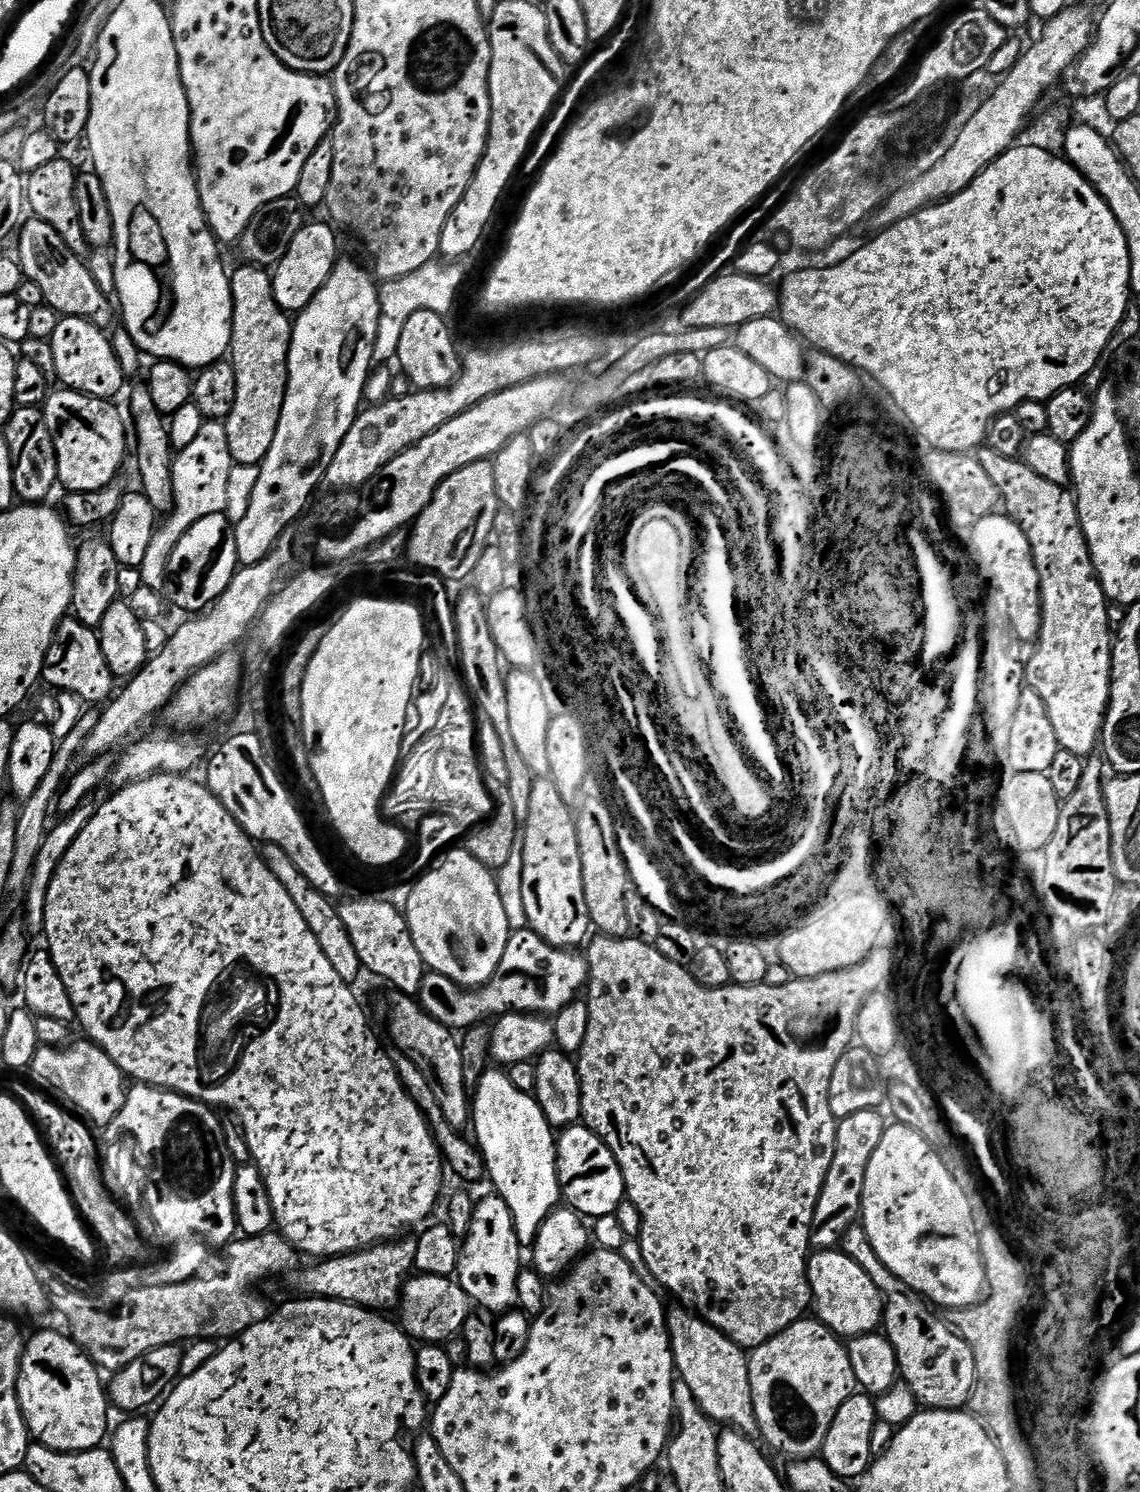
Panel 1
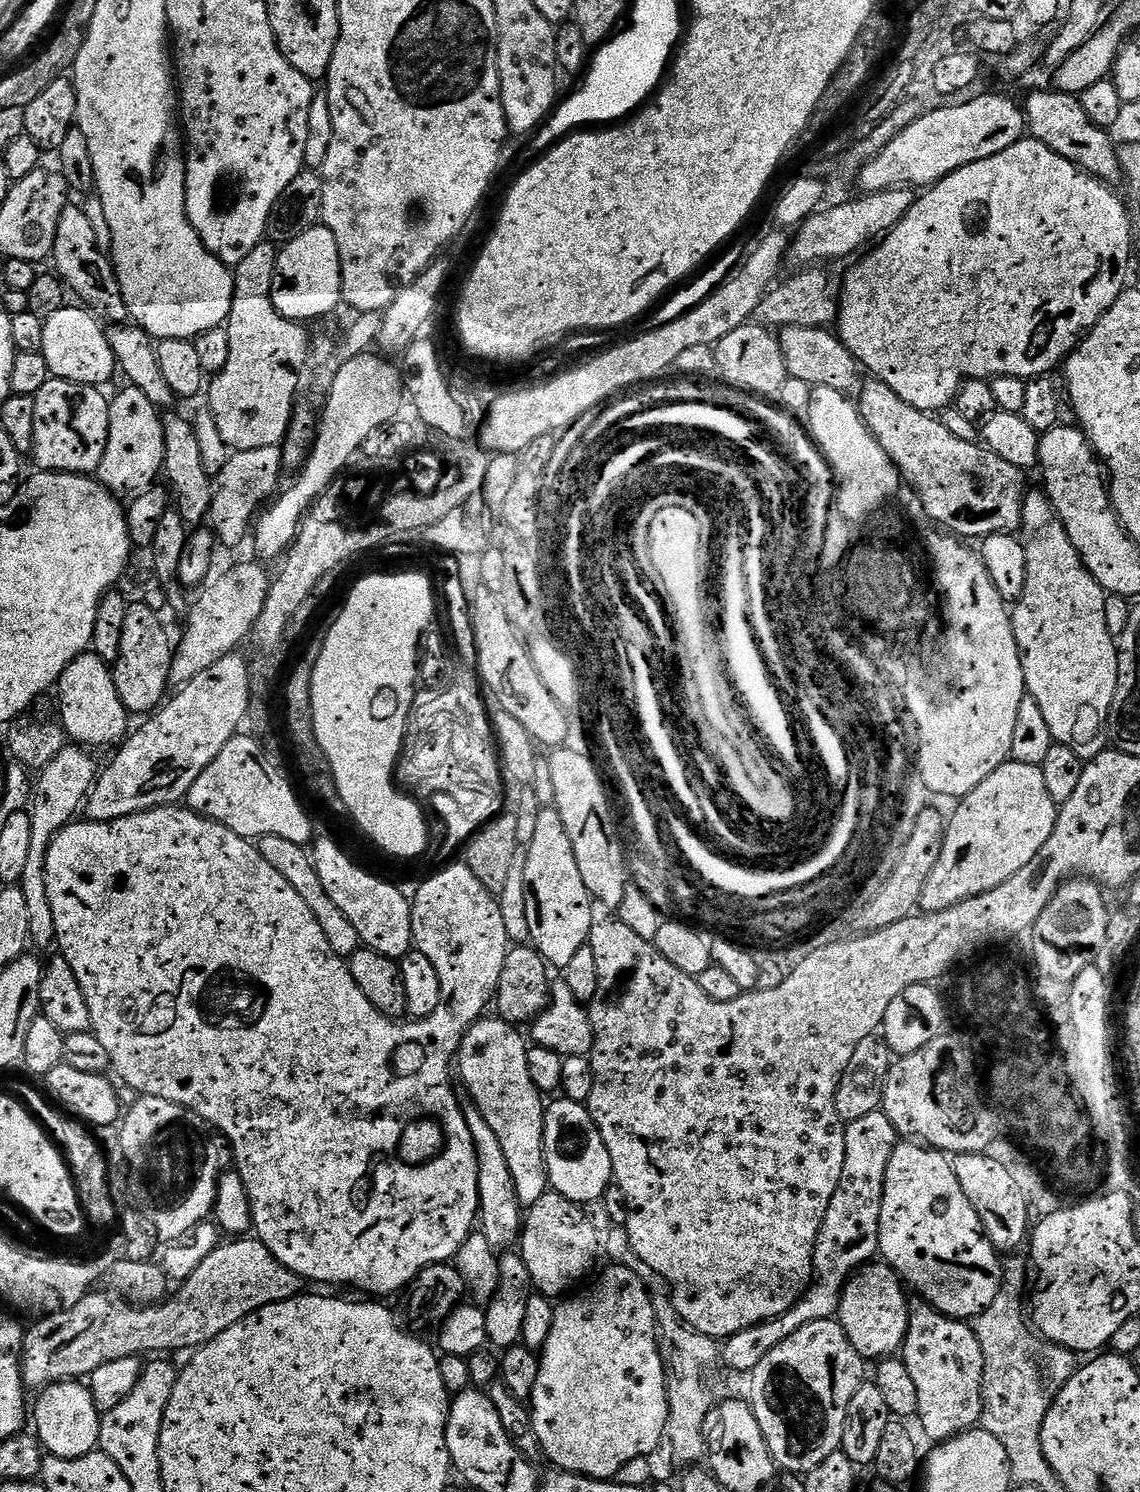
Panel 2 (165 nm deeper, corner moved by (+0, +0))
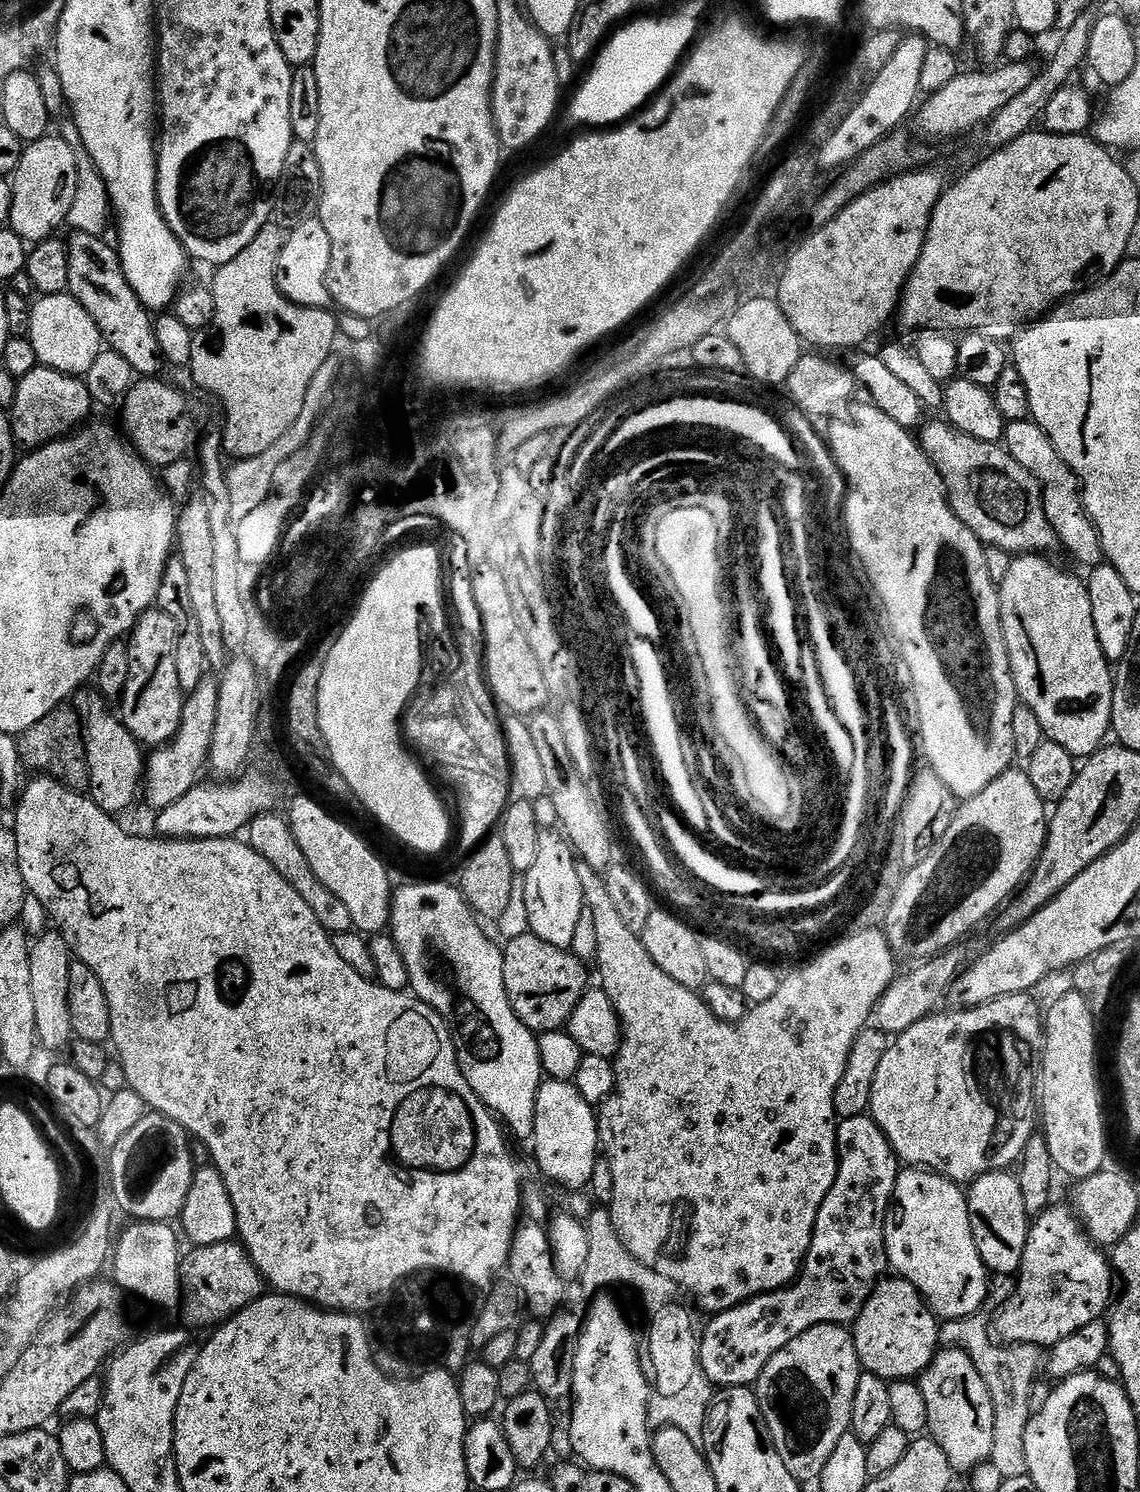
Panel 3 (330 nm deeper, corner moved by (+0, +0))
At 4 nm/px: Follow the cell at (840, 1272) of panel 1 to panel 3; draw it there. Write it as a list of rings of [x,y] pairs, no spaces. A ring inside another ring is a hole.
[[[903,1278],[881,1279],[876,1289],[870,1294],[862,1314],[858,1314],[852,1340],[858,1350],[858,1358],[863,1371],[872,1372],[875,1376],[889,1382],[893,1380],[911,1380],[919,1377],[930,1366],[930,1362],[936,1357],[941,1347],[940,1327],[938,1317],[927,1304],[924,1303],[920,1291],[909,1280]]]

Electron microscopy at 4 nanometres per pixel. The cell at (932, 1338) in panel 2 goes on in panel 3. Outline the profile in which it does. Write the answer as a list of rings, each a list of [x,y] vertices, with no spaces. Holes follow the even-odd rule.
[[[941,1347],[926,1371],[920,1373],[918,1383],[928,1407],[928,1432],[931,1439],[946,1450],[953,1473],[971,1474],[978,1466],[989,1463],[994,1450],[994,1402],[986,1382],[967,1353],[959,1347]]]

